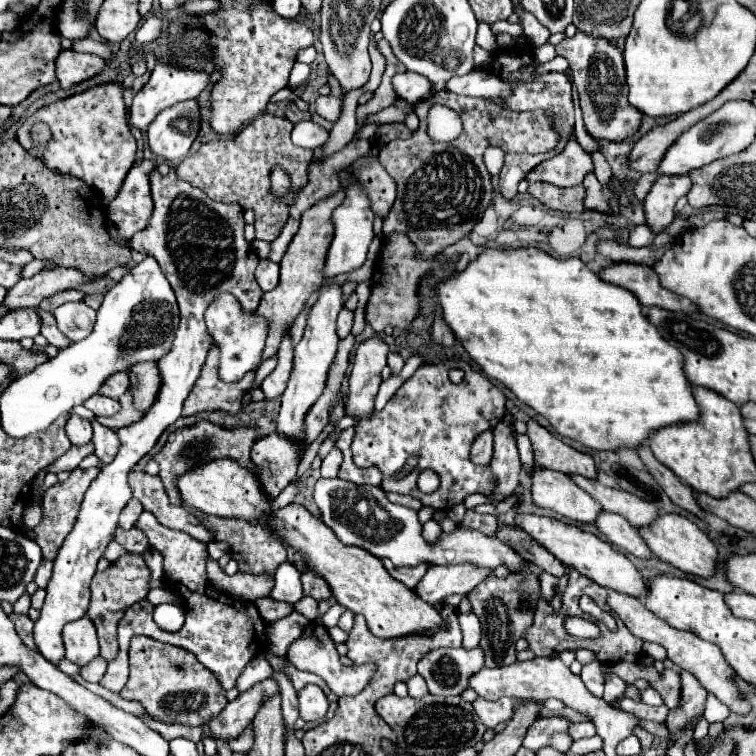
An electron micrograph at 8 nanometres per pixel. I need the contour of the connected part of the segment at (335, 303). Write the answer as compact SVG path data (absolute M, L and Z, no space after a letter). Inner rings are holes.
M332 284L320 292L318 302L310 310L308 326L304 330L304 338L294 348L294 368L286 386L286 392L282 394L282 408L276 420L276 432L282 436L288 436L290 440L296 440L304 446L304 416L308 414L308 408L320 398L320 392L324 390L328 368L332 360L336 358L338 348L338 334L336 334L336 316L342 308L342 290L340 286Z

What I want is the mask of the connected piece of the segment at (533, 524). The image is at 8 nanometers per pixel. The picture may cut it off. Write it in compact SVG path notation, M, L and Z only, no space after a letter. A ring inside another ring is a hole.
M520 514L516 518L516 524L520 528L524 528L534 540L538 540L546 550L550 550L562 564L576 568L580 574L588 576L598 586L612 588L620 594L634 596L634 598L640 598L640 600L646 598L646 580L644 580L644 576L634 568L634 564L620 550L614 550L614 546L600 540L596 534L582 532L580 528L564 524L560 520L542 518L542 516L534 516L534 514Z

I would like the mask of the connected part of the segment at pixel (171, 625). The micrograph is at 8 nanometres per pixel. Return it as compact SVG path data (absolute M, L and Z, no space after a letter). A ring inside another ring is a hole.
M160 604L154 610L154 622L166 632L178 632L184 626L184 610L178 604Z

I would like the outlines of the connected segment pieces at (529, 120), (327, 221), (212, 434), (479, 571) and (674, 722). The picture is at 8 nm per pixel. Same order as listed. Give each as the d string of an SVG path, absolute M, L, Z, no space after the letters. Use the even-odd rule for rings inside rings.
M442 92L442 94L434 96L432 100L418 104L416 114L420 118L418 132L414 132L408 140L388 142L386 146L382 146L378 158L380 158L380 164L386 168L386 172L398 184L398 198L396 198L390 214L384 220L384 234L392 234L392 232L408 234L410 240L418 246L420 256L434 256L436 252L444 250L446 246L456 244L458 240L466 238L470 234L470 230L474 228L474 224L480 220L482 212L486 210L486 206L492 198L490 174L482 162L482 154L488 146L497 146L505 152L542 154L542 152L554 150L560 140L560 134L552 122L552 114L548 114L544 110L510 112L510 110L504 110L500 104L490 102L486 98L466 98L466 96L456 96L452 92L448 92L448 94ZM434 104L448 106L454 112L458 112L458 116L462 118L464 130L456 140L452 140L452 142L430 140L430 136L428 136L428 110Z
M342 184L338 192L334 192L332 196L316 202L310 210L306 210L302 214L302 222L300 228L296 232L296 236L292 238L282 262L280 262L280 282L274 290L264 292L260 306L258 306L258 316L264 316L268 320L270 326L270 334L266 340L266 348L264 348L264 360L274 356L278 350L278 340L282 340L284 332L290 328L290 324L296 320L296 316L300 314L300 310L304 308L308 296L312 292L318 290L318 286L322 284L322 270L324 270L324 260L326 260L326 252L330 248L330 242L334 238L334 226L332 226L332 212L336 206L340 206L346 198L346 186Z
M198 422L196 426L192 428L182 428L178 432L172 432L168 436L168 442L166 446L154 456L154 460L160 464L160 478L164 482L164 488L170 496L172 502L176 504L184 504L184 500L180 498L180 492L178 492L178 486L176 486L176 478L196 466L202 466L210 460L216 460L216 458L234 458L240 466L252 470L254 464L250 460L250 448L254 444L254 438L256 438L256 430L254 428L240 428L240 430L226 430L226 428L220 428L212 422Z
M472 564L432 566L416 586L416 592L422 600L436 606L450 594L466 596L488 576L492 576L490 568L476 568Z
M680 672L680 680L682 680L682 688L680 688L680 704L676 710L668 712L666 718L666 726L670 734L676 734L678 730L682 730L692 718L700 716L704 712L706 706L706 694L702 684L690 674L690 672Z

